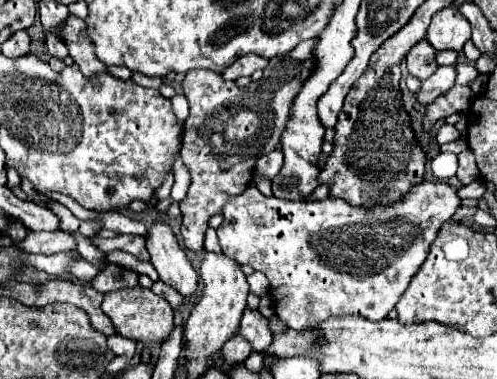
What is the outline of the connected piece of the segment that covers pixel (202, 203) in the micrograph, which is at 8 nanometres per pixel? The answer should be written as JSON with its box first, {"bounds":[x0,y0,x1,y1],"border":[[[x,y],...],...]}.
{"bounds":[180,38,316,252],"border":[[[316,38],[300,42],[292,52],[276,56],[264,68],[260,82],[248,88],[238,88],[210,70],[190,70],[182,82],[182,92],[190,104],[190,116],[184,122],[182,162],[192,176],[190,190],[180,202],[184,246],[192,252],[204,250],[204,234],[214,214],[220,214],[224,204],[242,194],[252,184],[254,164],[260,154],[272,152],[280,144],[280,136],[292,116],[292,104],[304,82],[316,70],[314,46]]]}

